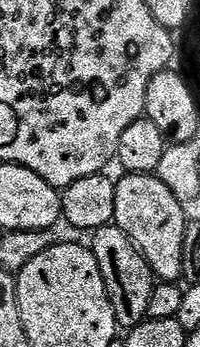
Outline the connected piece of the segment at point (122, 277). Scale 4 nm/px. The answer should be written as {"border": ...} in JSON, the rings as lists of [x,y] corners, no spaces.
{"border":[[[114,224],[94,231],[90,235],[89,248],[97,256],[97,264],[101,268],[101,276],[105,280],[105,288],[109,292],[109,300],[113,304],[116,323],[124,331],[129,331],[135,326],[140,326],[147,318],[149,300],[153,296],[157,285],[157,279],[151,265],[145,260],[145,256],[121,232],[121,228]]]}

